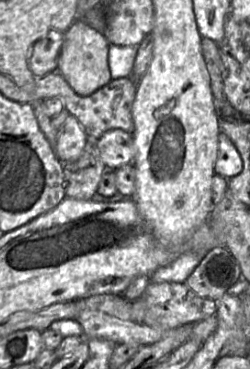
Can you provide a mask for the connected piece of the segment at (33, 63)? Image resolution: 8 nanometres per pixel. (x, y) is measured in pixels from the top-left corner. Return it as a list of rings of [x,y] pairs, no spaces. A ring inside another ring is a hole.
[[[50,31],[44,38],[36,41],[30,49],[28,63],[35,77],[57,71],[58,58],[65,32]]]

